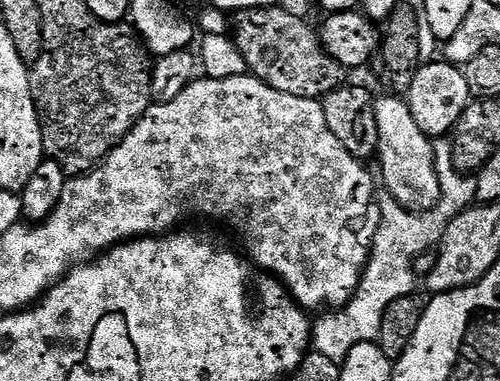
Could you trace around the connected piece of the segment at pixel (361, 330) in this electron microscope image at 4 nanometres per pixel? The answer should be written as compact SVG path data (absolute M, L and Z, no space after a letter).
M448 166L441 178L441 185L444 192L441 211L422 211L417 213L412 209L405 209L399 201L391 195L384 195L379 198L378 208L382 211L382 219L379 218L376 235L390 249L378 252L367 262L359 288L355 294L341 308L343 309L334 319L327 323L322 319L316 321L311 332L311 344L313 350L339 363L346 361L349 355L360 343L378 341L381 338L383 329L383 317L388 307L399 297L408 295L417 290L416 275L414 273L414 258L430 250L437 248L444 238L450 214L458 214L471 206L478 196L477 178L471 174L462 174L455 166Z

